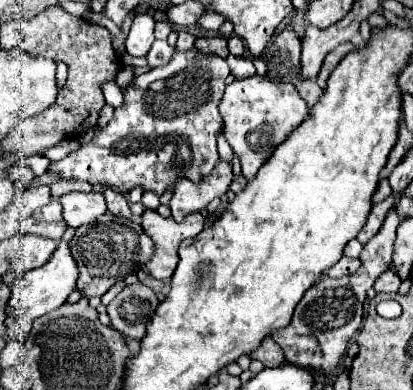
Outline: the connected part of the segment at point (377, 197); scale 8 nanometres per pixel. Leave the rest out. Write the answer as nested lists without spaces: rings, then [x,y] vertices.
[[[381,178],[381,180],[379,180],[379,186],[377,186],[375,194],[373,194],[373,202],[381,202],[381,200],[385,200],[391,192],[393,192],[393,190],[391,190],[389,180],[387,180],[387,178]]]

